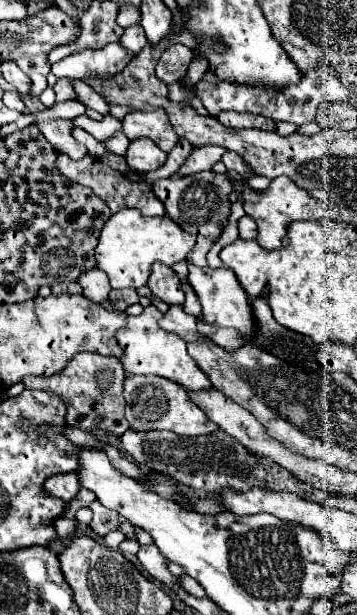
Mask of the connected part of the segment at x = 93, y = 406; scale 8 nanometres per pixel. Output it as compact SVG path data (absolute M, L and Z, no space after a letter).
M76 353L68 365L52 375L52 377L24 377L22 383L26 389L38 391L52 391L66 403L66 425L78 427L84 431L108 431L112 435L122 435L130 429L128 421L124 419L126 401L122 397L124 391L124 367L116 357L104 357L98 353Z

